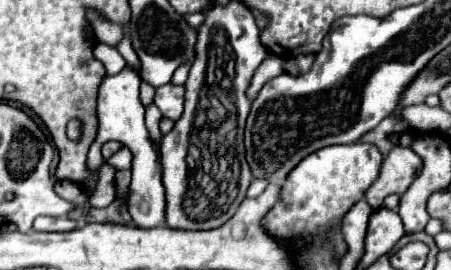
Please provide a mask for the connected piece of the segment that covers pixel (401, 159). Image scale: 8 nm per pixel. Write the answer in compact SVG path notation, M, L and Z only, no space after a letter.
M396 145L384 157L382 167L380 167L380 175L366 191L364 201L372 209L382 207L384 197L388 197L392 193L402 195L410 187L414 177L420 173L420 169L422 169L422 159L412 149Z

